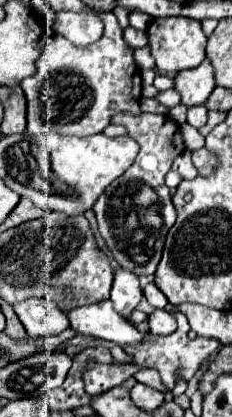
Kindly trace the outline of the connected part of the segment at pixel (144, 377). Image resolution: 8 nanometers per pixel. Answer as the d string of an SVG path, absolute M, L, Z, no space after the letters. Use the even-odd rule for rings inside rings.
M143 369L143 371L139 371L137 375L135 375L135 379L139 381L139 383L145 383L145 385L149 385L149 387L153 387L153 389L159 389L159 391L167 391L163 385L161 385L161 379L159 379L159 373L155 371L155 369Z

